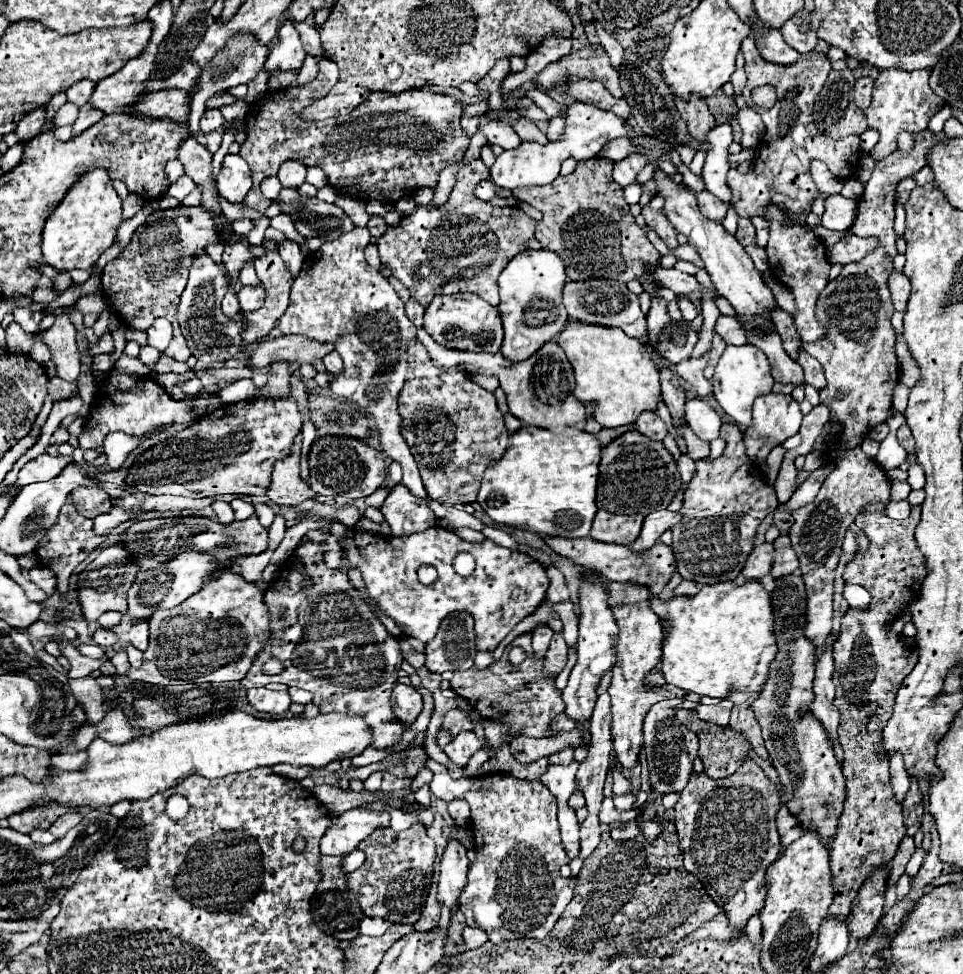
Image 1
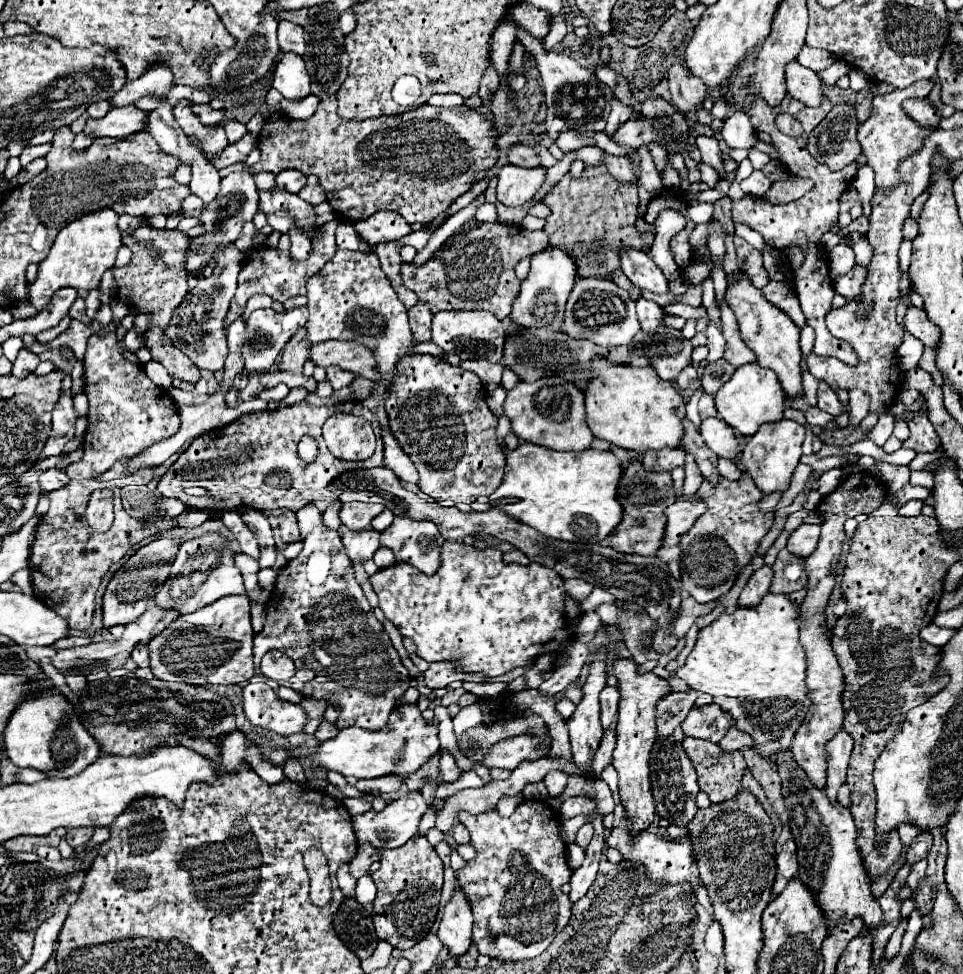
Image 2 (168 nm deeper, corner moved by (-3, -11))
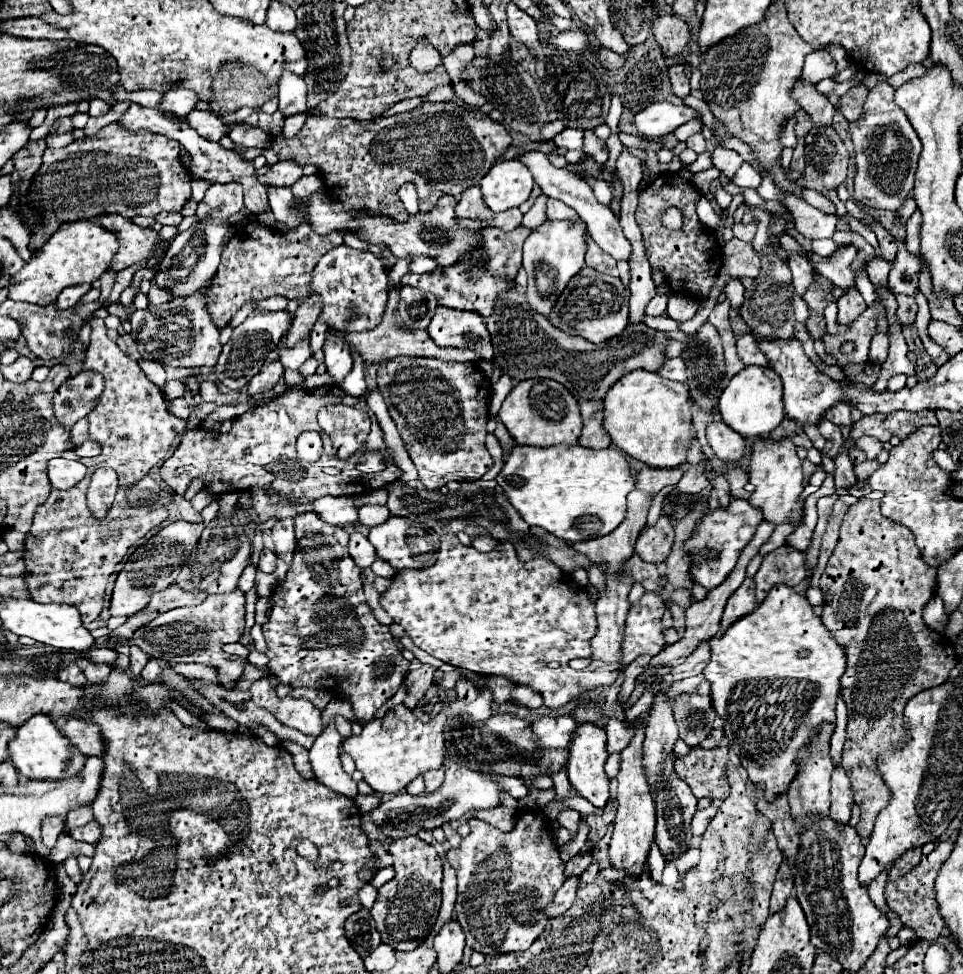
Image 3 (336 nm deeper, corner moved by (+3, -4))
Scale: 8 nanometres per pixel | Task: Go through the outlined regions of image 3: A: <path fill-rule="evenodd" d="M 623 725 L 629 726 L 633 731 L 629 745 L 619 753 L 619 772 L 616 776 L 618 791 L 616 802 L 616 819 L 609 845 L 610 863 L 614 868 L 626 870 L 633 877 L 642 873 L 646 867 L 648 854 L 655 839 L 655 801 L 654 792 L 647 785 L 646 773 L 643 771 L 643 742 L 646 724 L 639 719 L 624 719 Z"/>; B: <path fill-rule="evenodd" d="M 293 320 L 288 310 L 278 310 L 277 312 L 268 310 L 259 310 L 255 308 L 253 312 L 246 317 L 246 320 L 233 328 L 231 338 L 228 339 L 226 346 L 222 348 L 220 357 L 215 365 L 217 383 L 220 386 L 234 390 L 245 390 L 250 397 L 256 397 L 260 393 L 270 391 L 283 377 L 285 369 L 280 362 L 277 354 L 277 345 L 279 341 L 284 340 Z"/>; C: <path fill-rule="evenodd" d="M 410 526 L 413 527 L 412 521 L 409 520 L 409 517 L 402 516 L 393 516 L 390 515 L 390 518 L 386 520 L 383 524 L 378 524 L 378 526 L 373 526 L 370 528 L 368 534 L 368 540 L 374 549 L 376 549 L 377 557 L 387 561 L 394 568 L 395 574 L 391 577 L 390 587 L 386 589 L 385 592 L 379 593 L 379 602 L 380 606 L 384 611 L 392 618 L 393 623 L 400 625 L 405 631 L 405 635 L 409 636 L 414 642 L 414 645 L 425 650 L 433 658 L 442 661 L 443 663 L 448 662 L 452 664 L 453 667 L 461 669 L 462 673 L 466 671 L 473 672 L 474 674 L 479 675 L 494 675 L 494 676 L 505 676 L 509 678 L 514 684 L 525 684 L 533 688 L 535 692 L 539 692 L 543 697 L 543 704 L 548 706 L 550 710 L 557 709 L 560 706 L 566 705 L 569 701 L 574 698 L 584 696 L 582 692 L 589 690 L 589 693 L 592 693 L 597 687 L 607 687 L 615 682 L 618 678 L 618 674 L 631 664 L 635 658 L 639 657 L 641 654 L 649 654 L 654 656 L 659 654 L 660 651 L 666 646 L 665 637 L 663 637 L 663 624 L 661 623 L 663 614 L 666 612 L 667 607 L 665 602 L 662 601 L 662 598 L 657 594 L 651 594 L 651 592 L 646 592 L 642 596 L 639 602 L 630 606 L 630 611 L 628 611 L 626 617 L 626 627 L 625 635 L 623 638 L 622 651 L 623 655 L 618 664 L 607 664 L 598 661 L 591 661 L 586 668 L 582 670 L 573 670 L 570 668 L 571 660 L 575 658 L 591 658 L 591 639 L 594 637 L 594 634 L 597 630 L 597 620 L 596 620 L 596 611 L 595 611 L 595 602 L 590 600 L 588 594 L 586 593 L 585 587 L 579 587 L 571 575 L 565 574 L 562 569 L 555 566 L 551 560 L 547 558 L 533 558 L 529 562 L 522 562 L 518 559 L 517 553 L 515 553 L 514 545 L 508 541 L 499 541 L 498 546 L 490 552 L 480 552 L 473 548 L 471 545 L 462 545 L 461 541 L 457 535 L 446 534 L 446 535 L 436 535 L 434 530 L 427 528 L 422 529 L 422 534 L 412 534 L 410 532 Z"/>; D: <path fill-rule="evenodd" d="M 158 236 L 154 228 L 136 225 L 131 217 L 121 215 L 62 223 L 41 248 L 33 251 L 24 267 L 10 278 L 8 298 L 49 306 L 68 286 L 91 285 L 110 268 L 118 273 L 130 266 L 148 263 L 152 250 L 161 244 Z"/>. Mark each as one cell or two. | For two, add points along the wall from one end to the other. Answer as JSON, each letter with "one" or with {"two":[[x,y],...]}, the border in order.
{"A":"one","B":{"two":[[275,348],[266,356],[259,369],[247,383],[245,390]]},"C":{"two":[[440,536],[436,559],[432,565],[424,568],[402,568],[395,571]]},"D":{"two":[[98,218],[114,235],[118,243],[117,249],[110,260],[110,267]]}}

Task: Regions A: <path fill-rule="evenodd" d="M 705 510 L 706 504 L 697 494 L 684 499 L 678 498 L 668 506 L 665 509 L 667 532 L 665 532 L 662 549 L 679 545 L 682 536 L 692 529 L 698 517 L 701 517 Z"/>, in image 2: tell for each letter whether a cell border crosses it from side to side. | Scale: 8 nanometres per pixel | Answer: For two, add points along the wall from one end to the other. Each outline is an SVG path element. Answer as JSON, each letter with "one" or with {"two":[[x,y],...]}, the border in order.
{"A":"one"}

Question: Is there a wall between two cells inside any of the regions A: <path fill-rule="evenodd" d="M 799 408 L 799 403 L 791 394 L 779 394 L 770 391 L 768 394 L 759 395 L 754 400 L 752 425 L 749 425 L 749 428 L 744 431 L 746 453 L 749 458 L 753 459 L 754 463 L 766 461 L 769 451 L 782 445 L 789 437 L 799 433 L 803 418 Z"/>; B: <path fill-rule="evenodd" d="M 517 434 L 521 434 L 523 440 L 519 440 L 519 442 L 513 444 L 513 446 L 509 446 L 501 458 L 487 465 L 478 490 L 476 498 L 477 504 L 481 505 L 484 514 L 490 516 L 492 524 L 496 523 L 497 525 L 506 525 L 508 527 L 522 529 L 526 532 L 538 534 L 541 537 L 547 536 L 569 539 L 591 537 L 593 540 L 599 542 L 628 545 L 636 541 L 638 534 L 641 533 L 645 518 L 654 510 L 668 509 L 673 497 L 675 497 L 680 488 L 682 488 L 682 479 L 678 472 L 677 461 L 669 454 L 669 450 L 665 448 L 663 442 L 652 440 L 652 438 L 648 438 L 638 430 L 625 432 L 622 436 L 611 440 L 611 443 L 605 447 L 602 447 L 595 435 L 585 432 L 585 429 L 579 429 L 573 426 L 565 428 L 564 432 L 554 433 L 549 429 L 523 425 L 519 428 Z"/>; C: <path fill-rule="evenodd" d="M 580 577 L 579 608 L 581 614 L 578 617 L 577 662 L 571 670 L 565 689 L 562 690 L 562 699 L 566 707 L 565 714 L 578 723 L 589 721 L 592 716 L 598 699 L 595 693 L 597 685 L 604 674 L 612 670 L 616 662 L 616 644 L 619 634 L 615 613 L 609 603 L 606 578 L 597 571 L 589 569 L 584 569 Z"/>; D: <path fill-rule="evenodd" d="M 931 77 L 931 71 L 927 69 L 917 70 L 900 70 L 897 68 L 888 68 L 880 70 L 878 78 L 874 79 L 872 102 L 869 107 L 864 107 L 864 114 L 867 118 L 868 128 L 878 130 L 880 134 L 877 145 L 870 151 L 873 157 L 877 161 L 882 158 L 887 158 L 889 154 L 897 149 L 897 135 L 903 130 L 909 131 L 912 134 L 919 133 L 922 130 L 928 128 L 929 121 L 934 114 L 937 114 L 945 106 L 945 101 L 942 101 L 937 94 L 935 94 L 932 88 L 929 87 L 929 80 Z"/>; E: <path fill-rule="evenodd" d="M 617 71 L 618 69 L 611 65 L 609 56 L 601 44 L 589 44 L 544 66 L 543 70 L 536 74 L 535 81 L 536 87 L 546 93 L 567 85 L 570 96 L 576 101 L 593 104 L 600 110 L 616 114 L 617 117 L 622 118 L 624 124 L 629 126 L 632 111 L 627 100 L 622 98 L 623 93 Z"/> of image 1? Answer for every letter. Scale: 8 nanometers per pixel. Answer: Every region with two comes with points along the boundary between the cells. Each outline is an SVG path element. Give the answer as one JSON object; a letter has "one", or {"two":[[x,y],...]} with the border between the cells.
{"A":"one","B":{"two":[[602,447],[597,467],[596,511],[592,517],[588,536]]},"C":"one","D":"one","E":{"two":[[567,84],[574,76],[596,79],[614,96],[621,97]]}}

